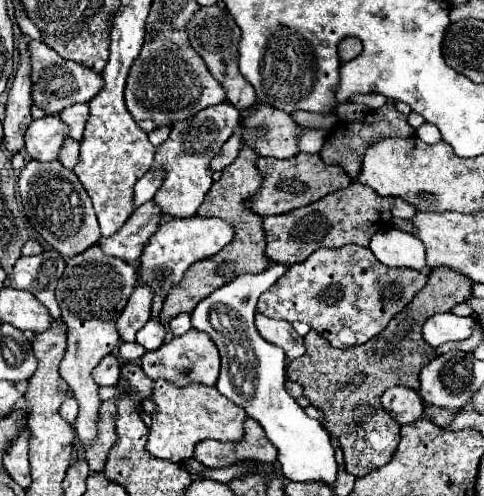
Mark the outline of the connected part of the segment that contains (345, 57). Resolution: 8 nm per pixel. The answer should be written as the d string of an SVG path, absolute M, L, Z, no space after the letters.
M347 37L347 39L343 39L339 43L339 57L341 57L343 63L355 59L361 51L363 51L363 45L361 45L361 41L357 37Z

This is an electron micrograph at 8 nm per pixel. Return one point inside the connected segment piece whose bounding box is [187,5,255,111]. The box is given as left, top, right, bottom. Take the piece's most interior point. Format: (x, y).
(213, 33)

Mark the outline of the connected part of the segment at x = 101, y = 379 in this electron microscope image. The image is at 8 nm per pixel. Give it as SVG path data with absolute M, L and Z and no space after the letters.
M115 355L103 357L93 371L93 379L97 385L117 385L119 375L121 375L121 365Z

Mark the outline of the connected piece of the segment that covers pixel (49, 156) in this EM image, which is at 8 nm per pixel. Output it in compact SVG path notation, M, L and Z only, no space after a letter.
M45 115L29 125L25 133L25 149L31 159L55 161L63 139L67 139L67 125L57 115Z

